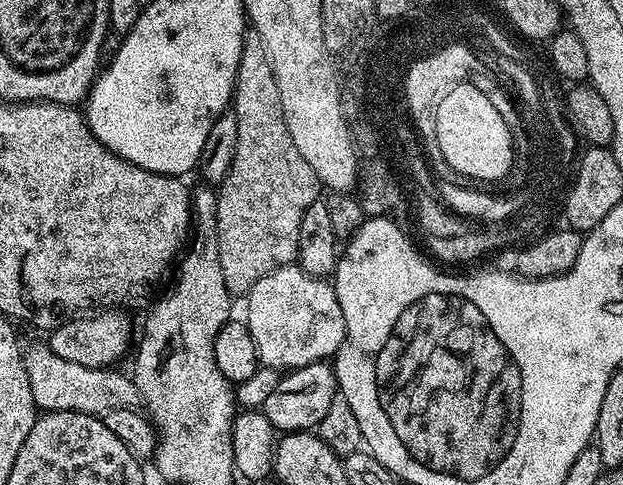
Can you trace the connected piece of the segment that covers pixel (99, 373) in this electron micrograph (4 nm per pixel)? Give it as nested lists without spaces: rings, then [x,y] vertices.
[[[48,344],[33,346],[24,351],[27,384],[31,384],[31,396],[35,396],[38,411],[74,410],[84,414],[104,416],[115,408],[134,408],[142,405],[141,393],[128,373],[120,374],[117,368],[87,368],[83,364],[71,364],[63,356],[55,356]]]

